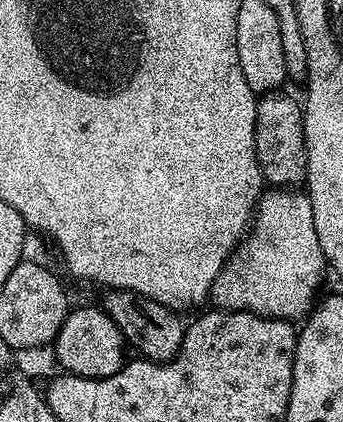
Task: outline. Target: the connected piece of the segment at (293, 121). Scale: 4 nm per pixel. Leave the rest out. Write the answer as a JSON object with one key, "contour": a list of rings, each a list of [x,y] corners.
{"contour":[[[266,94],[258,100],[256,110],[256,162],[262,171],[262,179],[275,189],[293,189],[301,185],[306,178],[306,139],[302,125],[303,105],[298,104],[290,96],[282,94]]]}

